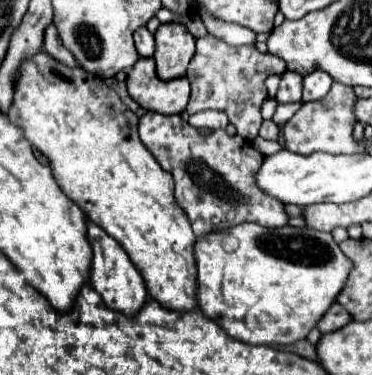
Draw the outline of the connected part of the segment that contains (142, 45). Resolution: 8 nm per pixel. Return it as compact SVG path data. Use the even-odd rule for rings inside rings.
M143 26L139 30L135 30L135 48L141 56L153 56L155 52L155 40L153 40L153 34Z

